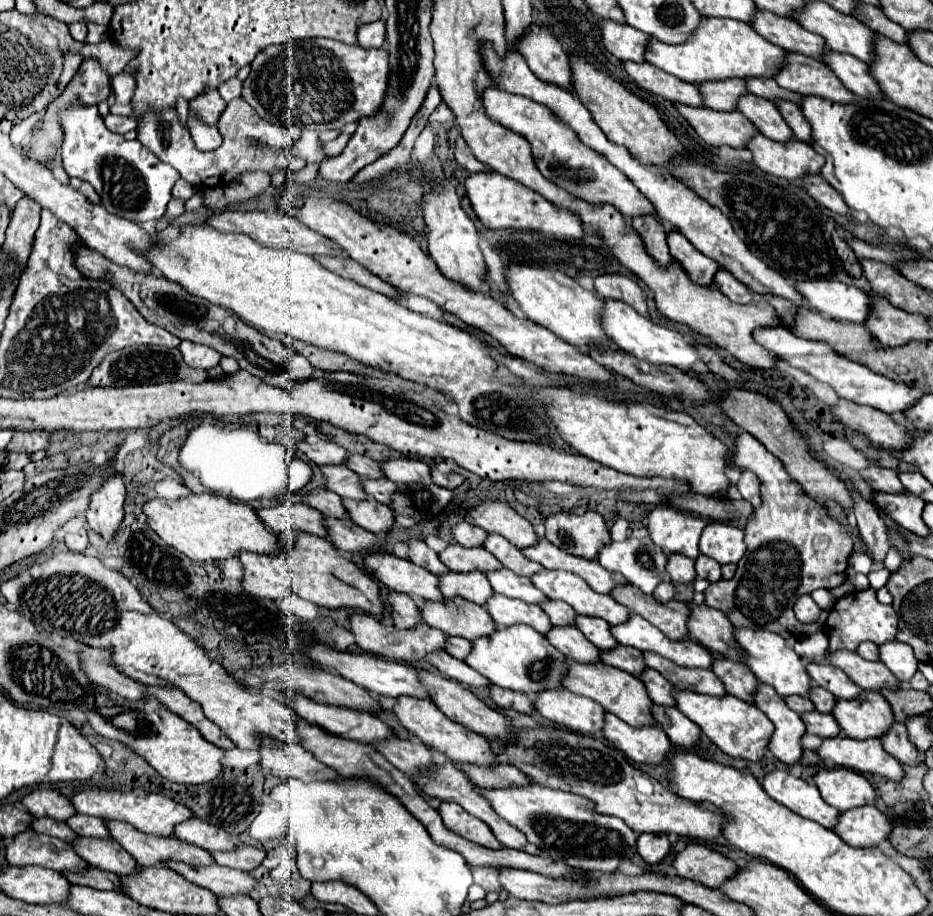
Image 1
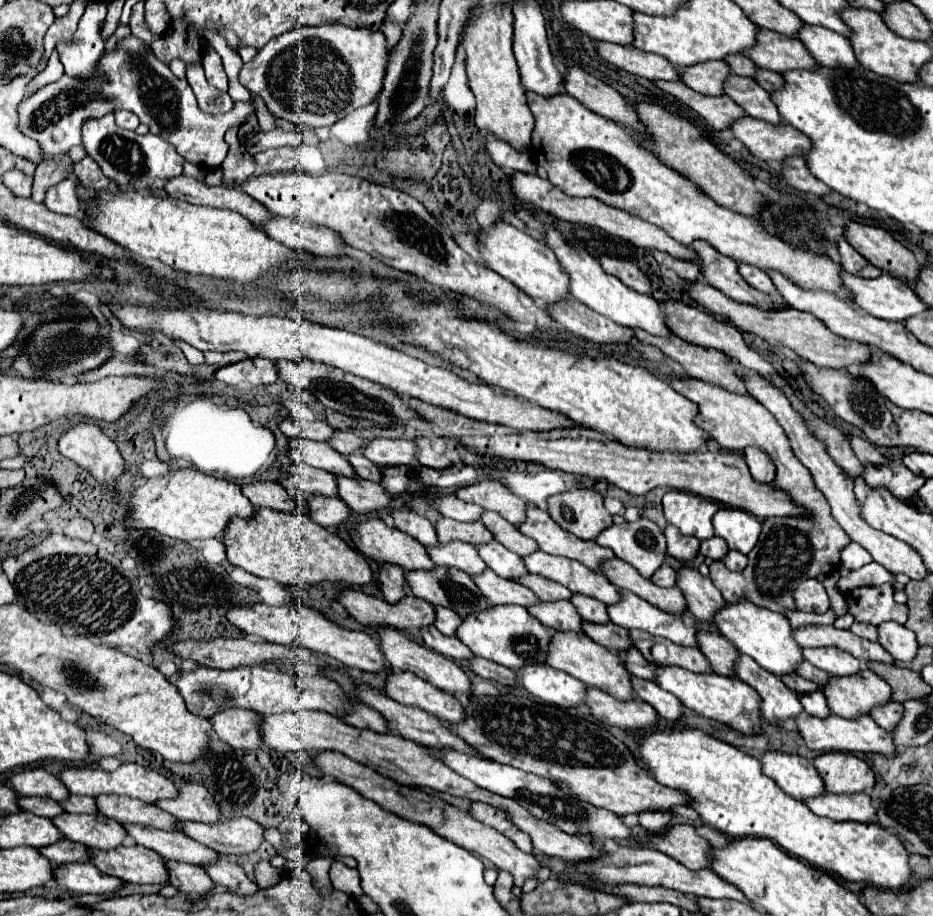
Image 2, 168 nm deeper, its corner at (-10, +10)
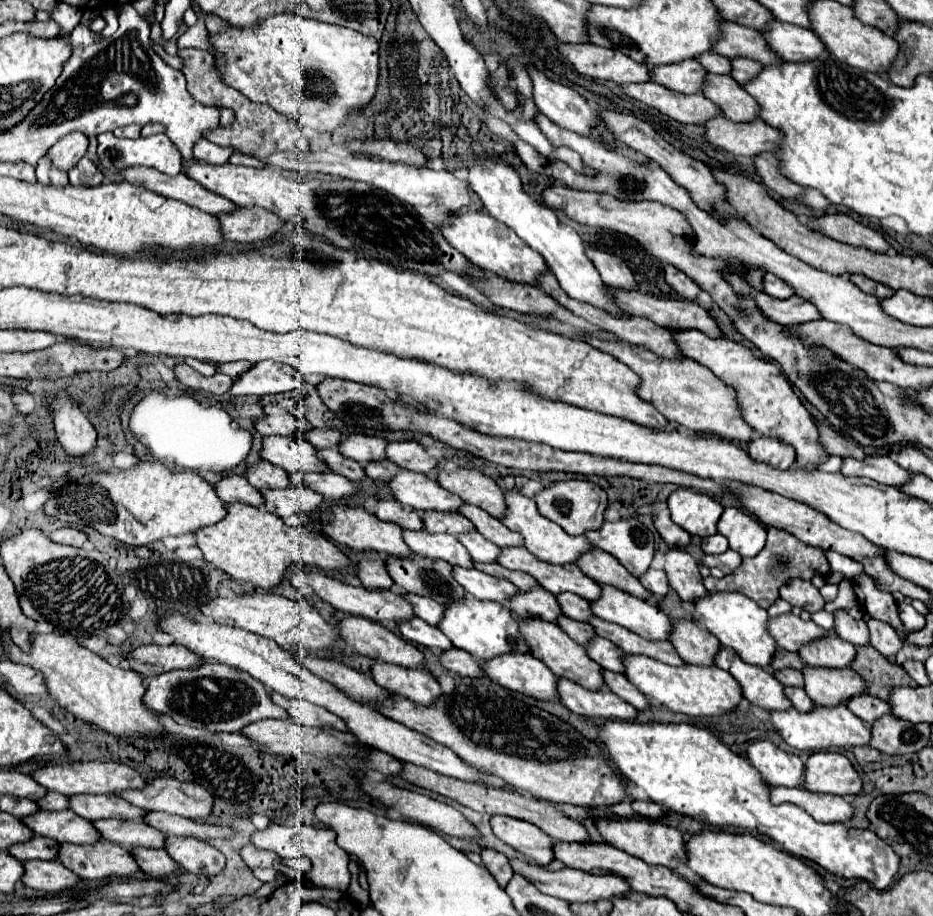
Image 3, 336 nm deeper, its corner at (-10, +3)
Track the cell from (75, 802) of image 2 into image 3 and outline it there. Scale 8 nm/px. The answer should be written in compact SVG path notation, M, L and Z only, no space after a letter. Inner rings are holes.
M48 791L48 793L38 801L38 805L40 805L40 809L48 809L48 811L64 811L64 809L70 809L68 797L58 795L58 793L52 793L52 791Z

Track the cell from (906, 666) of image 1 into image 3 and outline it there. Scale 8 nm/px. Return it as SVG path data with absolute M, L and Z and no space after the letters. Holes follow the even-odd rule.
M868 619L868 627L870 627L870 645L878 649L884 657L894 657L904 647L904 641L888 623Z

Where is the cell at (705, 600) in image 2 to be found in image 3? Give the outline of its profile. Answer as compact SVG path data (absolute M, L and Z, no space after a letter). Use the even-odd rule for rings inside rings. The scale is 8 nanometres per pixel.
M670 549L666 553L664 571L668 573L670 587L678 593L678 597L684 603L694 603L696 599L702 599L708 595L708 591L702 583L700 567L686 551Z

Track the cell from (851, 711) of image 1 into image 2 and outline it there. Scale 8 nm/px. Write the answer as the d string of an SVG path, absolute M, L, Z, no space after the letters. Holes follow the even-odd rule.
M860 670L860 674L848 678L828 678L828 686L822 686L822 692L832 714L858 718L870 714L872 706L888 702L892 688L872 670Z

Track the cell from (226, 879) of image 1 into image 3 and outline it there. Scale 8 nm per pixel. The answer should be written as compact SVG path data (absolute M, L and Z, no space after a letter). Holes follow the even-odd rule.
M104 819L94 823L106 841L118 843L122 847L146 847L146 849L166 849L166 835L142 821L116 821Z

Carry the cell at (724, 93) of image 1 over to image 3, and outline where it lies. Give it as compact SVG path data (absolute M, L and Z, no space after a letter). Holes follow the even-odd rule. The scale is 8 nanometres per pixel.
M682 61L680 65L652 67L652 81L684 95L702 93L702 83L706 75L708 71L698 61Z

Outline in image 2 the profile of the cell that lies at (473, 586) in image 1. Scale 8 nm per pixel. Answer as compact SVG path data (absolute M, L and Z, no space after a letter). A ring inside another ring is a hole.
M450 542L450 544L438 544L438 546L426 546L428 556L436 566L456 566L464 570L466 574L482 574L486 564L478 556L476 548L466 542Z

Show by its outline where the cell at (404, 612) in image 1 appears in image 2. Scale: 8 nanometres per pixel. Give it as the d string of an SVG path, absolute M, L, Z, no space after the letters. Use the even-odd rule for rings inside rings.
M384 566L378 570L378 584L388 602L398 602L408 592L408 584L404 580L404 570L400 566Z

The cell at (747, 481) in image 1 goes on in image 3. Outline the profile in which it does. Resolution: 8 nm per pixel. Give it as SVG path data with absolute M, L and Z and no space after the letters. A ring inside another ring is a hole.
M764 435L750 441L748 455L756 463L766 463L780 471L788 469L794 463L794 453L792 449L788 449L788 445L780 445L780 441L772 437L764 437Z

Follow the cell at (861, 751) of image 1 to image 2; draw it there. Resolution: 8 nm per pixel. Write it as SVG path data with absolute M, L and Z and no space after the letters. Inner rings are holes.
M830 714L828 718L816 718L816 716L800 718L798 716L796 726L798 726L802 740L806 742L806 746L810 750L820 750L820 752L832 752L832 750L880 752L880 754L894 754L894 750L896 750L892 736L886 730L882 730L880 726L876 726L876 722L870 716L864 716L864 718L840 718L836 714Z

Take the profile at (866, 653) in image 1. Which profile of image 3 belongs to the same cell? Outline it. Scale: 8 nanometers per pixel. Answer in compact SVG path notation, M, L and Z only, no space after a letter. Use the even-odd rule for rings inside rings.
M836 611L834 631L852 645L868 645L870 643L870 633L868 633L866 621L856 621L846 611Z

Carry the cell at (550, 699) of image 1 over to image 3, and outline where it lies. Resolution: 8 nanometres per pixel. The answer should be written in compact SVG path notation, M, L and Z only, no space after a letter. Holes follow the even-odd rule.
M504 655L496 657L492 661L482 661L484 669L488 669L488 677L496 683L500 683L506 689L518 691L522 695L528 695L536 701L556 701L560 699L558 693L558 677L536 657L532 655Z

